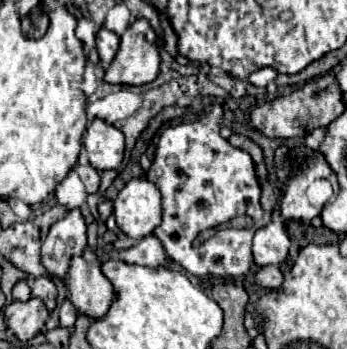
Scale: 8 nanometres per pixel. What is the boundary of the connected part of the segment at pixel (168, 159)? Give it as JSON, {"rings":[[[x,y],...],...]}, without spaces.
{"rings":[[[207,106],[201,120],[167,128],[159,138],[153,164],[147,170],[147,180],[163,194],[163,222],[153,234],[161,240],[169,258],[195,276],[205,276],[207,272],[207,264],[193,264],[191,260],[193,242],[203,230],[245,214],[253,218],[255,228],[263,228],[271,222],[271,214],[259,204],[261,188],[253,160],[219,134],[221,116],[221,106]]]}

